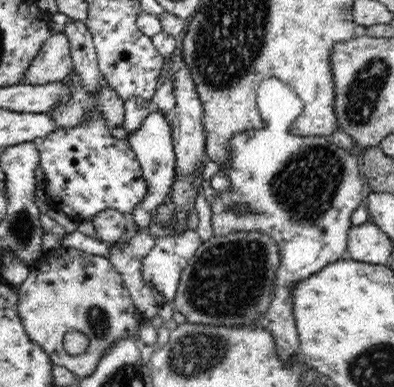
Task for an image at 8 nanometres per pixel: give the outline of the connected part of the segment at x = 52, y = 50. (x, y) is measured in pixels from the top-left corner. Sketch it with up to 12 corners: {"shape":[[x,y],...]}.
{"shape":[[54,32],[24,83],[63,81],[73,71],[70,42]]}

